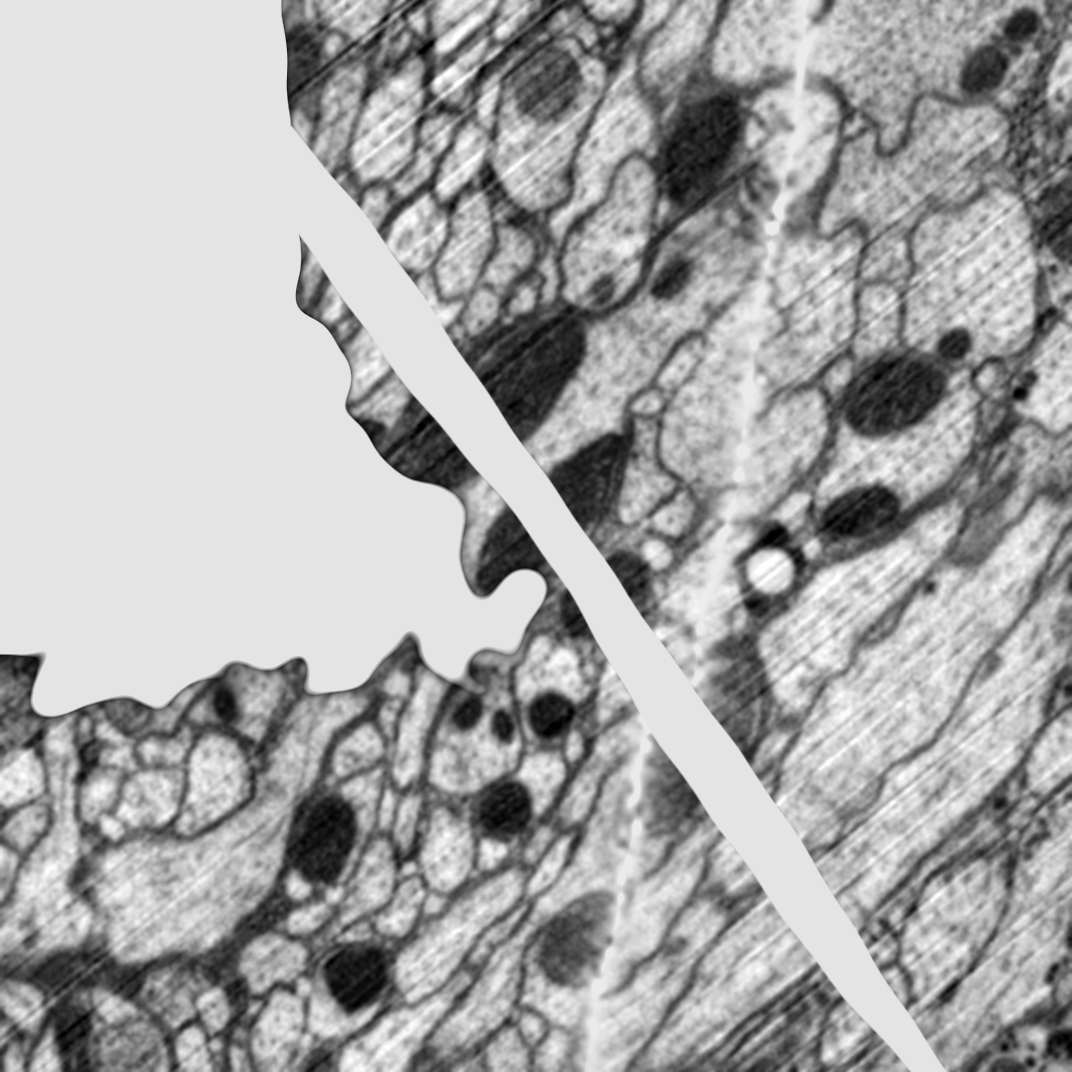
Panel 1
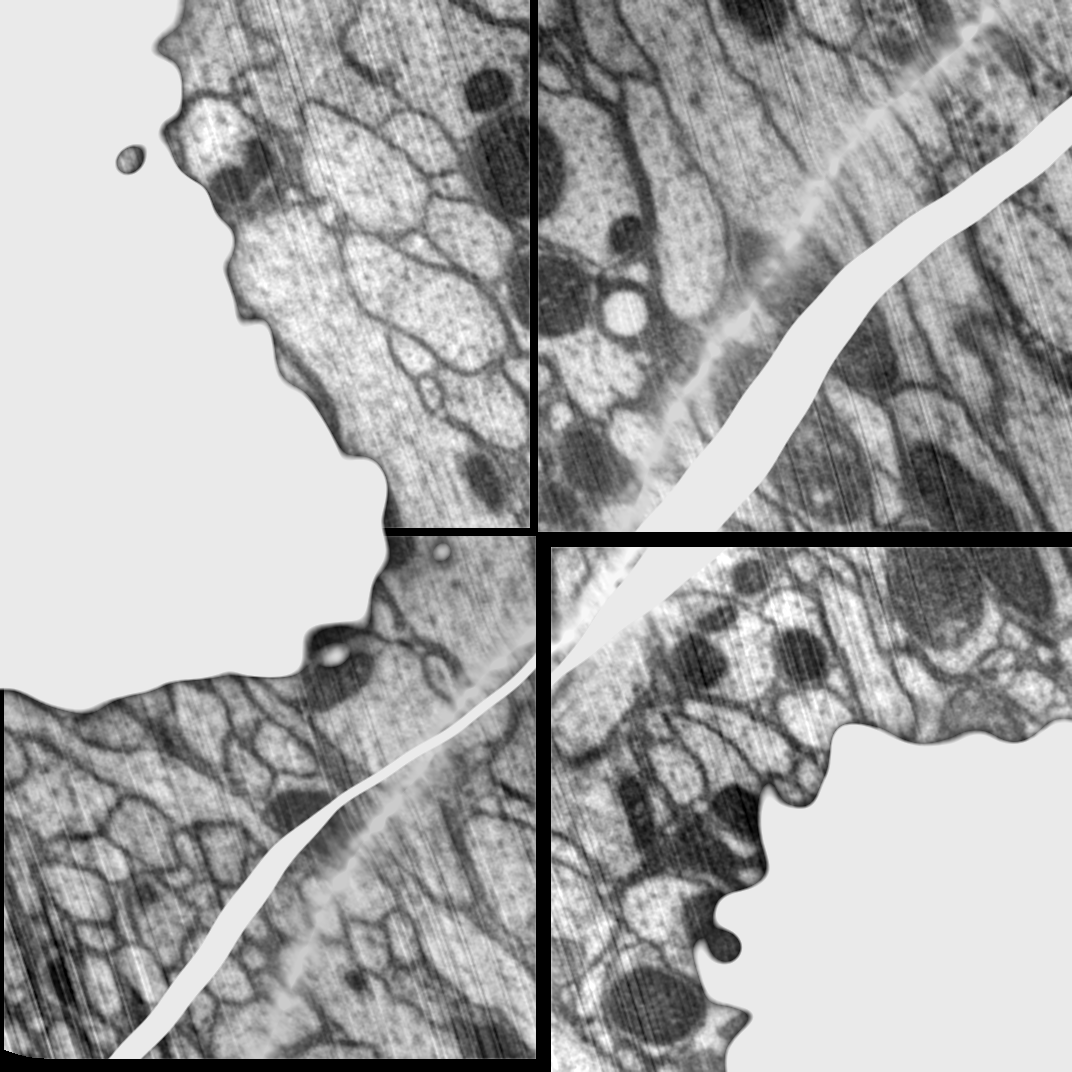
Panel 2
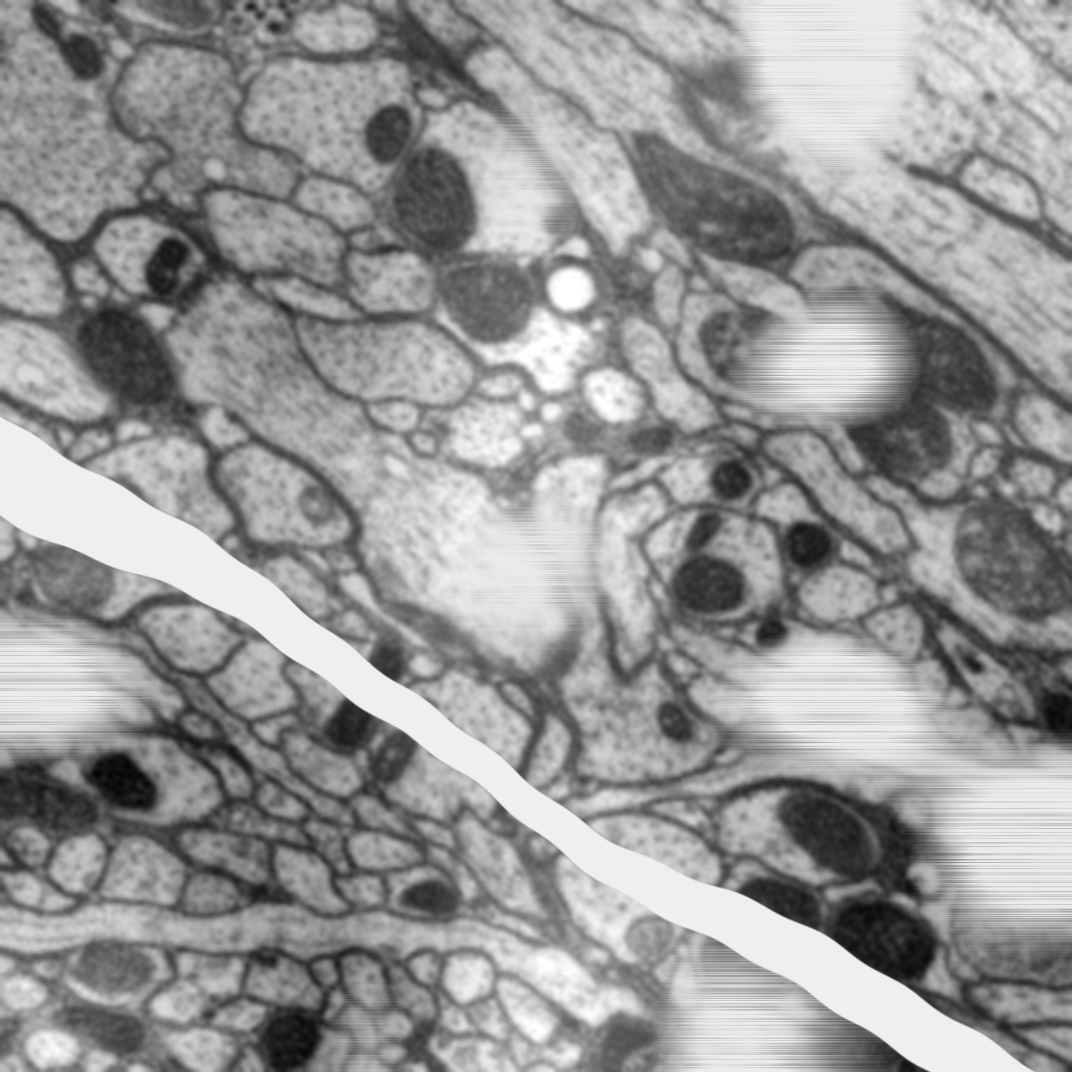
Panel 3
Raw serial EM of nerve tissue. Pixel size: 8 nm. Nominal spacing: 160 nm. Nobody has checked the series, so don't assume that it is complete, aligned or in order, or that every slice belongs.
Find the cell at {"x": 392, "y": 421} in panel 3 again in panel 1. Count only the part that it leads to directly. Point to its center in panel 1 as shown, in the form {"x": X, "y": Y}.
{"x": 683, "y": 363}

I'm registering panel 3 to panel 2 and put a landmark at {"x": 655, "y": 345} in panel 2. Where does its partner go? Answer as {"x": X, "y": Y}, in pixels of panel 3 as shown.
{"x": 626, "y": 309}

